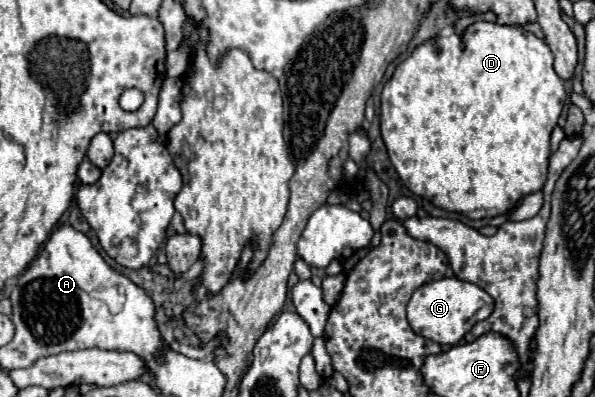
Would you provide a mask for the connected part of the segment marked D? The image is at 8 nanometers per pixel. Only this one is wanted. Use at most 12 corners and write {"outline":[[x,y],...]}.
{"outline":[[474,23],[384,83],[404,185],[484,219],[540,191],[566,91]]}

